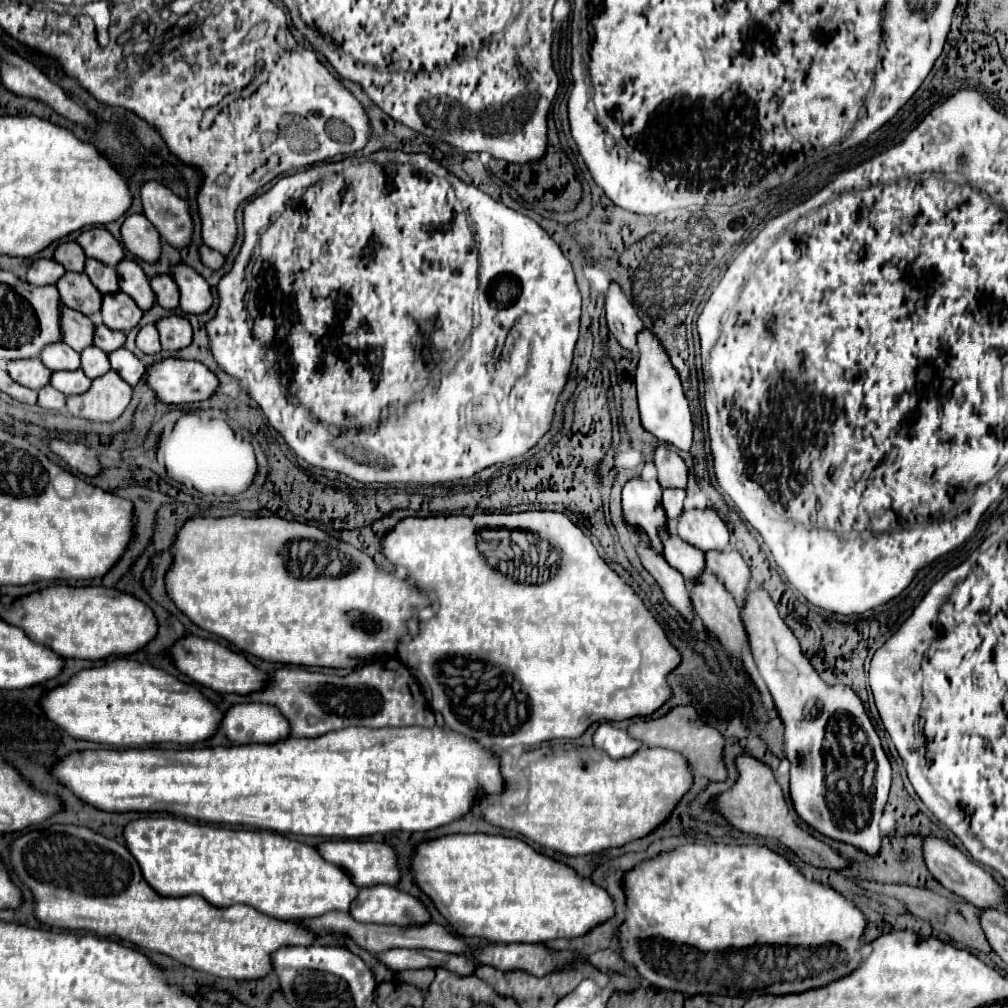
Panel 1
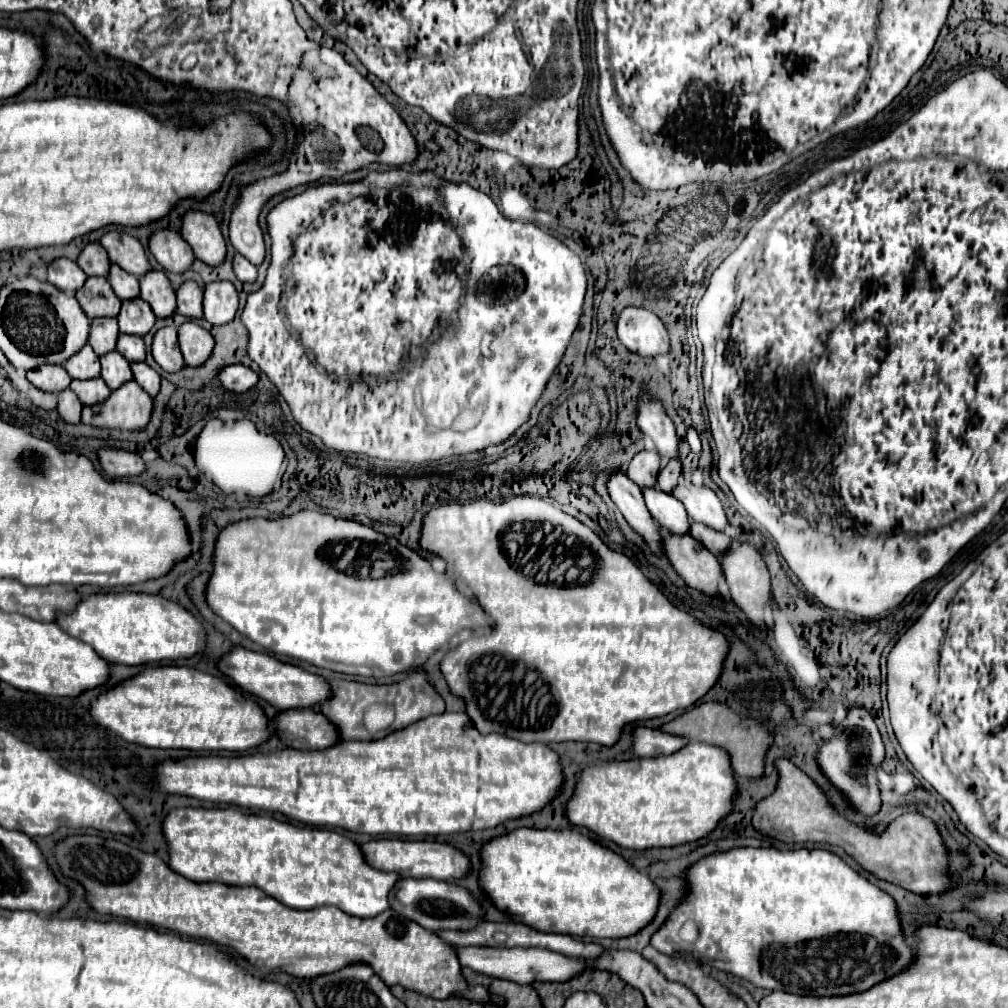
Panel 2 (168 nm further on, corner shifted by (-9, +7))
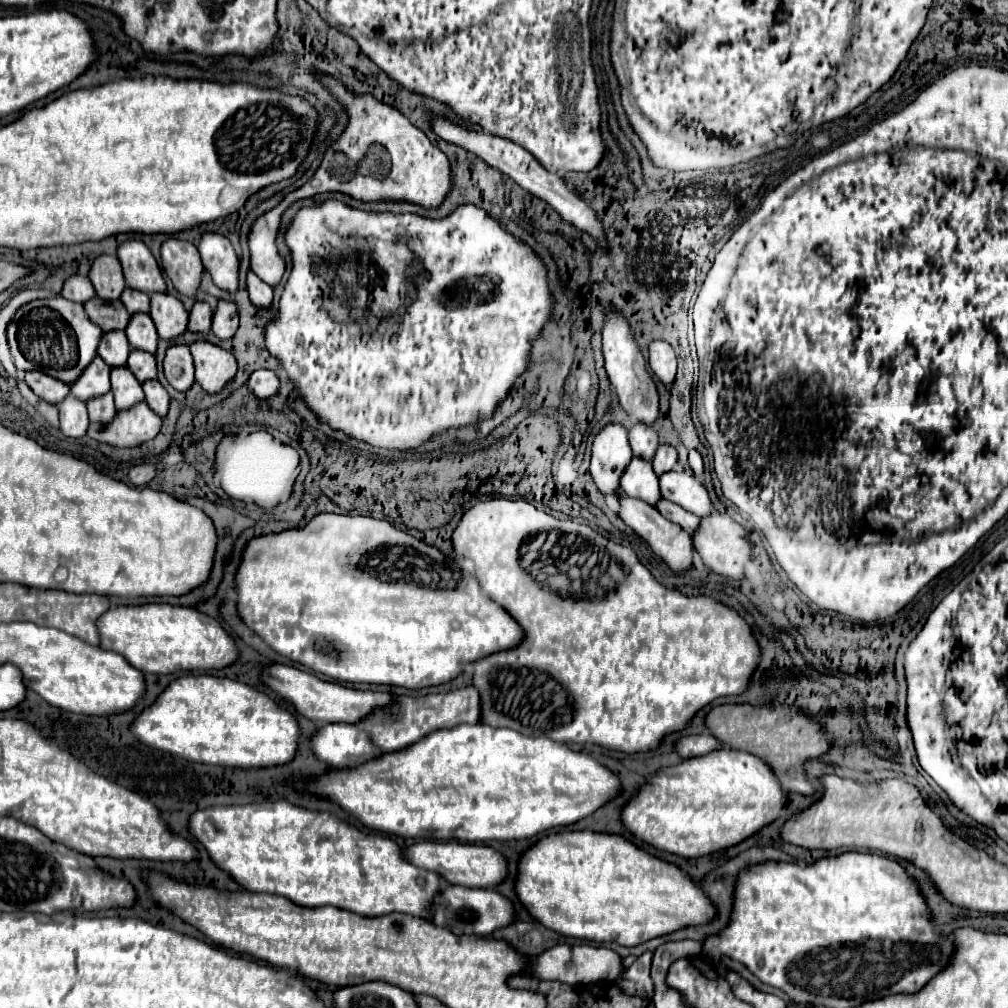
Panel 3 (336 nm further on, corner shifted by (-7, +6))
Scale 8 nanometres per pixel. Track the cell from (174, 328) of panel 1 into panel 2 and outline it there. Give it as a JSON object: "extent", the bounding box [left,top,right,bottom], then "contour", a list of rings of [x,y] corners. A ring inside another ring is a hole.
{"extent":[178,322,214,368],"contour":[[[186,322],[180,326],[178,340],[180,340],[180,350],[184,354],[184,360],[192,368],[206,364],[210,352],[214,350],[214,336],[210,336],[206,328],[194,322]]]}

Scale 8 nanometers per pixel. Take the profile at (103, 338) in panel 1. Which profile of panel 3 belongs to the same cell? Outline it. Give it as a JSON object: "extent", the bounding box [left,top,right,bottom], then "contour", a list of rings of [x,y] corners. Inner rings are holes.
{"extent":[128,349,156,383],"contour":[[[130,349],[128,367],[130,367],[130,371],[136,375],[136,379],[140,383],[142,381],[148,381],[148,379],[156,379],[156,359],[148,351]]]}

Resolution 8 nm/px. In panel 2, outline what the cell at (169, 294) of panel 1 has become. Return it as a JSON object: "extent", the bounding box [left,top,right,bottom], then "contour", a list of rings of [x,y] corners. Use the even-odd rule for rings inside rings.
{"extent":[176,282,204,320],"contour":[[[186,282],[176,292],[178,296],[178,314],[192,318],[192,320],[204,320],[202,318],[202,296],[204,290],[196,282]]]}

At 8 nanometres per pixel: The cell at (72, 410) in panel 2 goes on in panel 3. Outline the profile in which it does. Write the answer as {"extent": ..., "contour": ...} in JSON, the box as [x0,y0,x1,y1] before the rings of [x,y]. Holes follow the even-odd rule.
{"extent":[58,395,88,437],"contour":[[[68,395],[62,403],[58,403],[60,411],[60,429],[66,437],[82,437],[88,429],[88,413],[86,403]]]}

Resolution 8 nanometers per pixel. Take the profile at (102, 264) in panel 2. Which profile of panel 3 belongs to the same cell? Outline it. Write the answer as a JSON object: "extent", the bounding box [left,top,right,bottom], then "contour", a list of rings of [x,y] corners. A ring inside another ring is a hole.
{"extent":[88,255,126,301],"contour":[[[112,255],[96,257],[96,261],[90,267],[88,277],[92,279],[96,295],[106,299],[106,301],[120,299],[120,293],[126,287],[120,261],[116,257],[112,257]]]}

